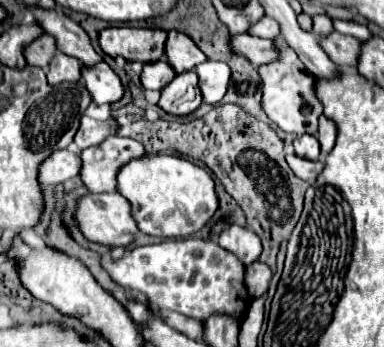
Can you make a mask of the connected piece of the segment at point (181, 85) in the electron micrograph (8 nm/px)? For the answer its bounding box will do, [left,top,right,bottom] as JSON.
[158,71,202,115]

